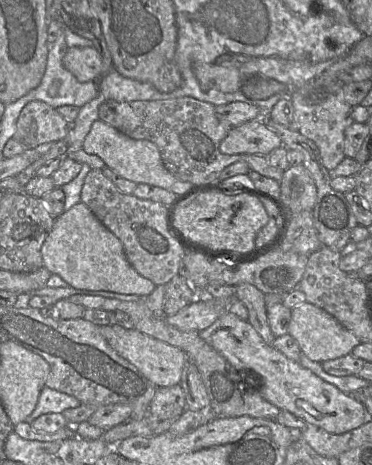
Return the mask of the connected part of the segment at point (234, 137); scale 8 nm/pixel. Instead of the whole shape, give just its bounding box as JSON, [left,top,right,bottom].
[220,120,282,156]

